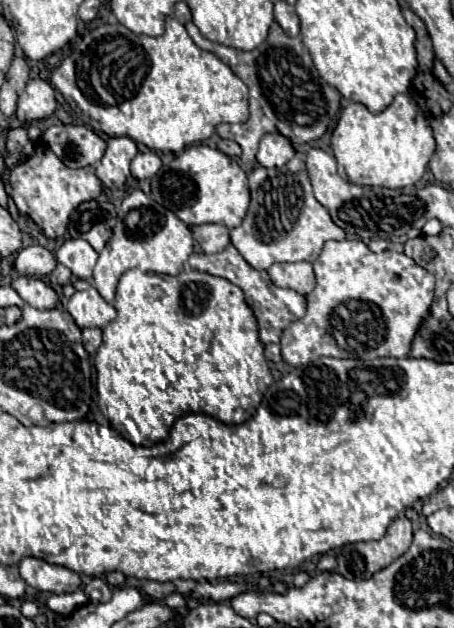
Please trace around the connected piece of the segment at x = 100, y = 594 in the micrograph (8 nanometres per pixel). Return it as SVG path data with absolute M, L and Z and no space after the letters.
M92 577L92 579L86 583L84 593L86 593L86 597L88 597L90 603L106 603L106 601L112 597L110 585L108 585L104 579L98 579L98 577Z

